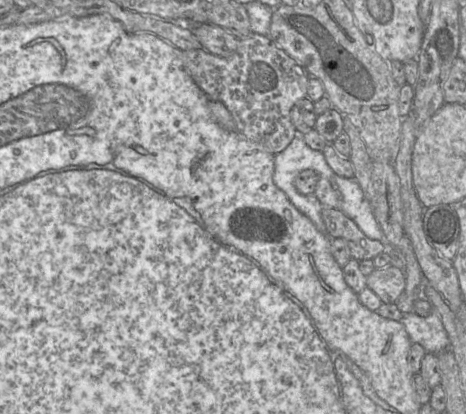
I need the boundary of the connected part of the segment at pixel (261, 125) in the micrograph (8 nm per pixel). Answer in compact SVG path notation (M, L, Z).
M252 33L239 40L237 50L226 58L200 48L182 51L182 60L196 85L210 100L219 101L226 106L235 122L235 129L248 140L262 145L275 155L283 151L298 134L291 121L290 111L298 100L307 96L310 75L268 36Z

